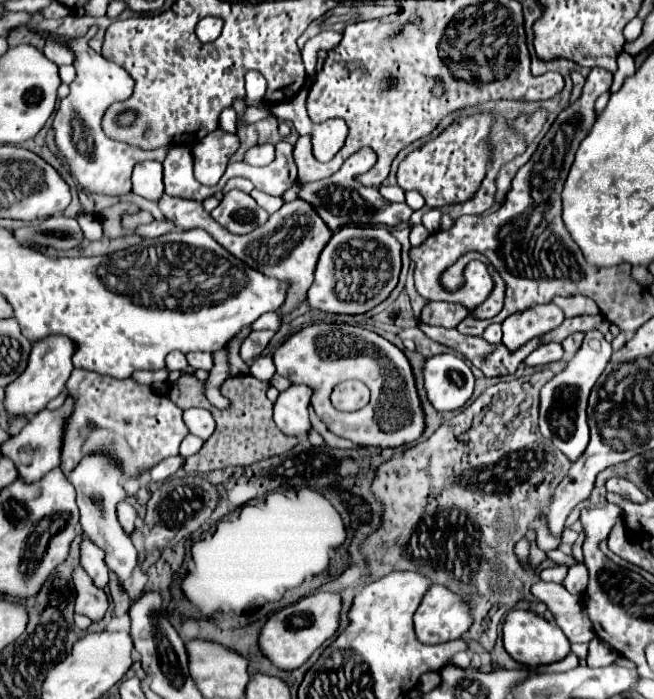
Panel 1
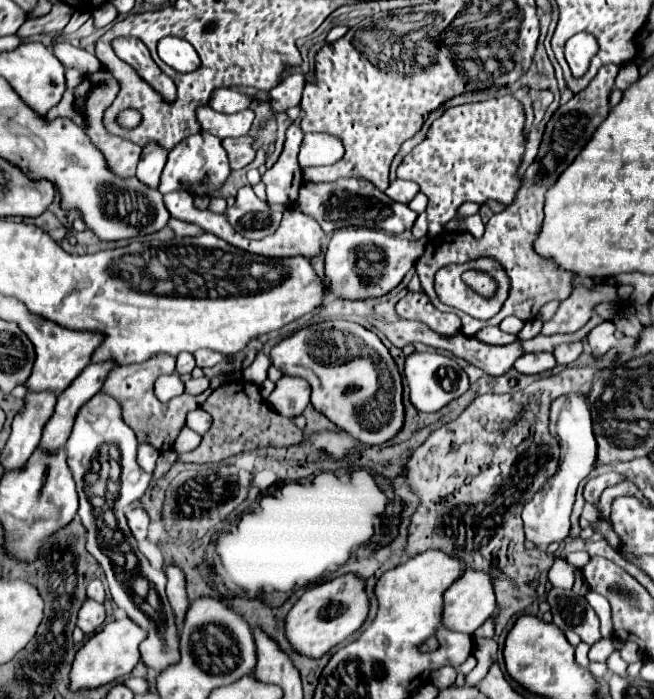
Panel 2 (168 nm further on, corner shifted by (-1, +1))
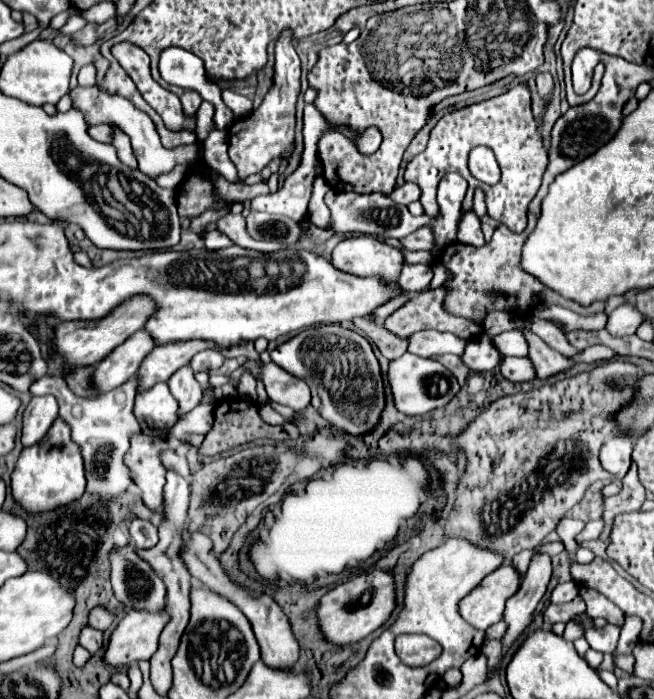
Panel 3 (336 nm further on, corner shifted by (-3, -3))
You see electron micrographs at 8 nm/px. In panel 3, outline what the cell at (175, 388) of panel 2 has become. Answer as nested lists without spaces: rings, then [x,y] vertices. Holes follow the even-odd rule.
[[[158,382],[136,396],[134,416],[142,432],[166,434],[176,424],[176,410],[178,404],[176,398],[170,394],[168,384]]]

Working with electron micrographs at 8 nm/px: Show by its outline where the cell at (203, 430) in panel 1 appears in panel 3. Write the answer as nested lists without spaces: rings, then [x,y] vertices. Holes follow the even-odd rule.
[[[200,404],[198,408],[194,408],[186,418],[178,420],[170,430],[170,432],[176,430],[176,438],[180,440],[180,446],[176,450],[183,449],[182,440],[187,434],[208,434],[212,424],[214,424],[214,410],[210,404]]]

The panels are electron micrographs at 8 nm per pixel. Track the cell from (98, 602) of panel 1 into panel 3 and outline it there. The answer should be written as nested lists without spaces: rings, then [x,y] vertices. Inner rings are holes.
[[[86,626],[80,634],[80,646],[84,646],[90,654],[96,654],[104,644],[104,636],[100,630],[94,630],[90,626]]]

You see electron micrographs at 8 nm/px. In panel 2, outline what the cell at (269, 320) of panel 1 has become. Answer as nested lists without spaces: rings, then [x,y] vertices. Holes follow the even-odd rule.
[[[160,354],[160,356],[154,356],[152,360],[142,362],[142,364],[112,368],[110,376],[106,376],[106,380],[102,384],[102,390],[100,390],[100,392],[106,392],[106,394],[114,396],[114,400],[118,400],[118,404],[122,406],[124,422],[134,430],[134,434],[138,438],[138,444],[148,444],[148,446],[156,448],[158,452],[162,452],[162,454],[172,450],[172,446],[176,442],[176,436],[180,434],[180,430],[186,424],[186,414],[190,410],[202,406],[206,402],[206,398],[210,396],[210,392],[214,392],[214,388],[220,388],[222,384],[228,382],[228,380],[212,380],[204,394],[198,394],[198,396],[182,394],[176,400],[160,402],[154,396],[154,388],[152,388],[154,380],[162,374],[172,374],[172,372],[174,372],[174,358]],[[132,368],[138,368],[138,372],[132,372]]]

